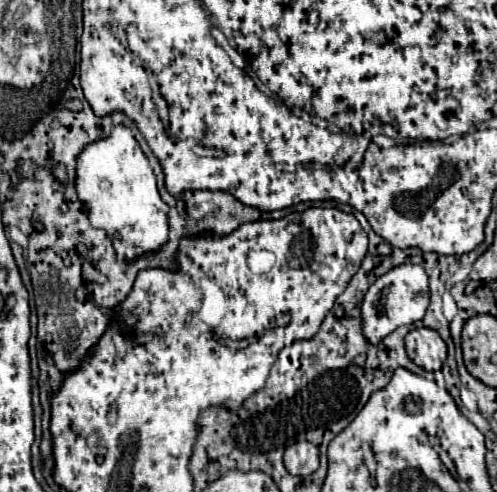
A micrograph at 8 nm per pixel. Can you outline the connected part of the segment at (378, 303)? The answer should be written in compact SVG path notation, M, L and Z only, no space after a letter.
M406 263L390 269L386 275L378 277L376 283L370 285L370 289L366 291L362 303L362 321L364 321L366 339L370 343L380 343L400 325L410 325L420 321L428 305L430 305L430 287L428 287L428 275L422 265Z

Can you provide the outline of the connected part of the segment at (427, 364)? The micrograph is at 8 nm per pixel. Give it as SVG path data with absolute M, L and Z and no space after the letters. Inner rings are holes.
M428 327L412 329L406 335L406 351L408 357L426 371L438 371L446 361L446 343Z

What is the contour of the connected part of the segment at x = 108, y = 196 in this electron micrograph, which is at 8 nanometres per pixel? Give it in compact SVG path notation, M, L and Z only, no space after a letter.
M114 125L112 133L104 139L88 143L76 157L76 191L78 199L88 209L88 219L92 227L104 229L106 235L112 239L116 257L120 261L136 261L142 255L156 253L168 243L168 211L170 207L160 199L156 175L142 153L138 141L134 139L132 131L126 125Z

